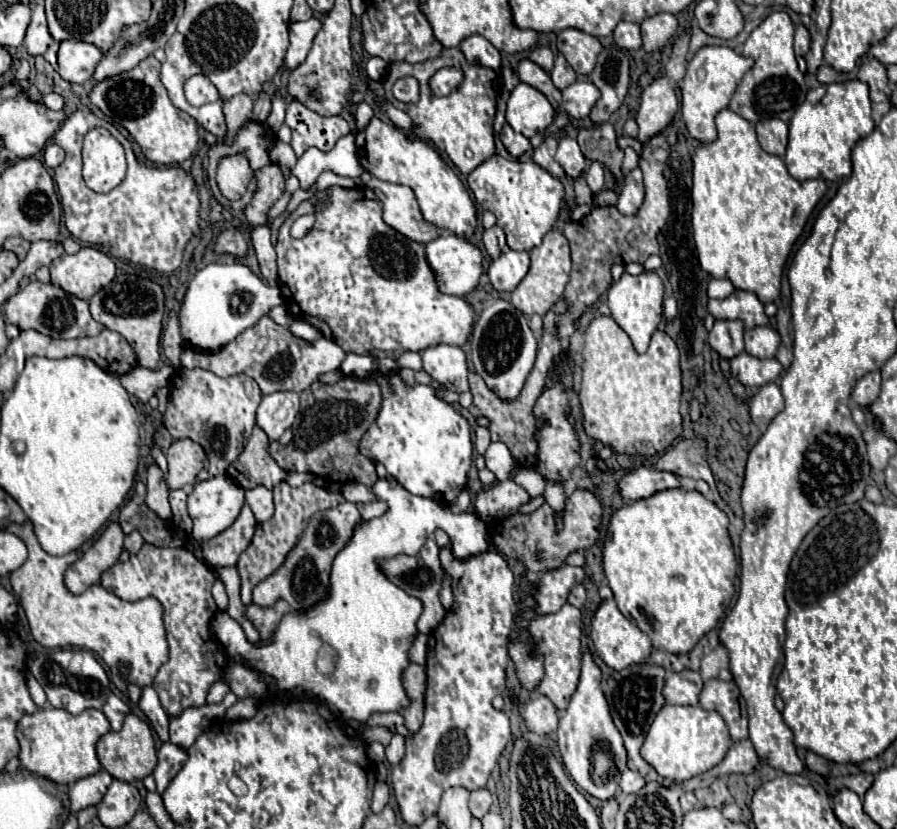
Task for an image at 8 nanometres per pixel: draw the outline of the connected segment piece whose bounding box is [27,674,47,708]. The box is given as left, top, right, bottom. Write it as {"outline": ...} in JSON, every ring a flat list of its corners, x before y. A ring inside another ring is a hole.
{"outline":[[30,674,27,676,27,687,35,704,40,708,44,707,47,702,45,691,43,687,39,685,37,680]]}

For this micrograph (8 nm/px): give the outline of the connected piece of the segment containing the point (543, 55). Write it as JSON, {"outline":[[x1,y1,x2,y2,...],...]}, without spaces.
{"outline":[[537,45,537,47,533,47,533,49,529,51,529,59,549,73,549,71,553,69,553,59,555,59,555,57,553,57,553,51,551,51,549,47]]}

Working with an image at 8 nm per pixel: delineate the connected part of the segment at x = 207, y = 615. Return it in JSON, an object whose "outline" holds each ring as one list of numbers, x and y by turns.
{"outline":[[149,543,143,545,143,549,137,555,131,555,125,563,115,563,101,575,101,585,109,591,113,591,117,597,125,601,139,601,153,597,163,605,163,623,167,631,167,643,169,643,169,659,163,663,153,679,153,689,159,695,159,701,169,717,179,717,189,707,201,707,205,705,207,689,213,681,221,679,225,667,227,667,227,655,219,649,211,635,211,619,217,613,215,599,211,595,211,585,215,581,215,573,211,567,207,567,203,561,199,561,193,553,181,547,153,547]]}

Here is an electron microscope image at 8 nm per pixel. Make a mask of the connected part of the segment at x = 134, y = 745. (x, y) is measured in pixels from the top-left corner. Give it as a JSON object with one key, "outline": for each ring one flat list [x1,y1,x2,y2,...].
{"outline":[[127,713,121,731,117,731,117,733,109,731,99,739,97,757,103,765,103,769,107,769,115,779,131,783,135,779,143,779,143,777,151,775,155,765,157,765,157,751,155,751,151,727,143,719,139,719,137,715]]}

